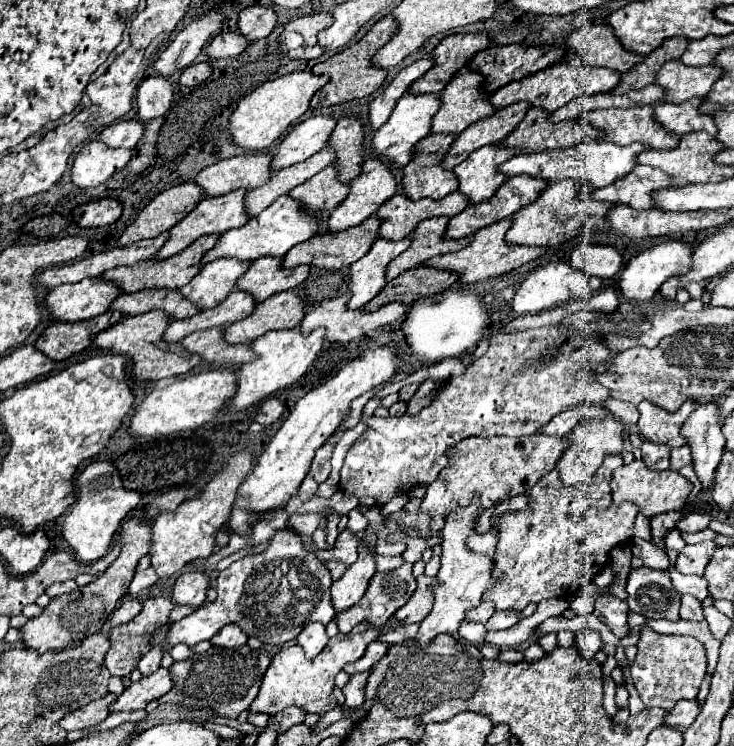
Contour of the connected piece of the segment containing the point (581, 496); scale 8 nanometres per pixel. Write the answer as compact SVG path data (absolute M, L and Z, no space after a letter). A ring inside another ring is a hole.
M620 454L608 455L599 468L590 485L590 491L583 493L579 487L565 487L561 485L558 478L558 471L553 469L545 475L533 489L527 493L531 495L531 504L525 511L517 511L511 515L501 517L497 525L497 547L495 547L495 565L497 565L497 583L489 587L483 593L485 601L493 601L495 609L513 609L513 611L523 611L529 603L539 603L543 599L553 599L553 597L569 597L573 595L579 587L583 587L592 582L595 573L599 573L601 567L605 565L611 557L611 551L615 547L621 547L631 541L631 525L635 521L635 515L639 513L637 505L631 501L623 501L621 505L615 505L612 501L610 482L615 467L623 463Z

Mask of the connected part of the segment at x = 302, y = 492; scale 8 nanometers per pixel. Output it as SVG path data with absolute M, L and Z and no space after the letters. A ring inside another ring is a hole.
M307 475L307 477L303 479L301 487L299 487L299 497L307 501L307 499L311 499L315 493L317 493L317 481L315 481L311 475Z

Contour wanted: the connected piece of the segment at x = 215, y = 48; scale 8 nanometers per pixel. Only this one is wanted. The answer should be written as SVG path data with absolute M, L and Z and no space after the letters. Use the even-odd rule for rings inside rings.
M221 31L217 37L213 37L209 41L209 45L205 47L207 57L211 59L225 59L225 57L237 57L245 47L249 45L249 41L237 33L237 31Z

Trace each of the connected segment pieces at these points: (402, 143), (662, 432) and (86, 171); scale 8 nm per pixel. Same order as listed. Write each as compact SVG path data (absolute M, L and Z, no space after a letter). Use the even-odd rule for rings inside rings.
M409 93L403 95L403 97L397 101L397 105L395 105L391 117L389 117L389 121L387 121L381 129L375 131L373 141L371 141L373 153L375 153L377 157L385 157L391 165L405 167L405 165L409 163L409 159L411 159L413 145L415 145L417 141L421 141L423 137L429 135L431 119L433 119L433 115L437 113L439 105L441 105L439 95L433 95L433 93L429 93L429 95L409 95Z
M641 401L637 405L639 409L639 431L641 435L651 441L651 443L667 443L669 447L681 447L685 445L685 439L681 437L679 429L685 423L685 419L691 415L691 411L695 411L697 403L687 401L685 405L681 405L679 411L669 413L665 409L657 409L657 405L649 403L649 401Z
M93 139L79 149L71 169L71 181L77 187L97 187L131 159L129 149L111 149Z

